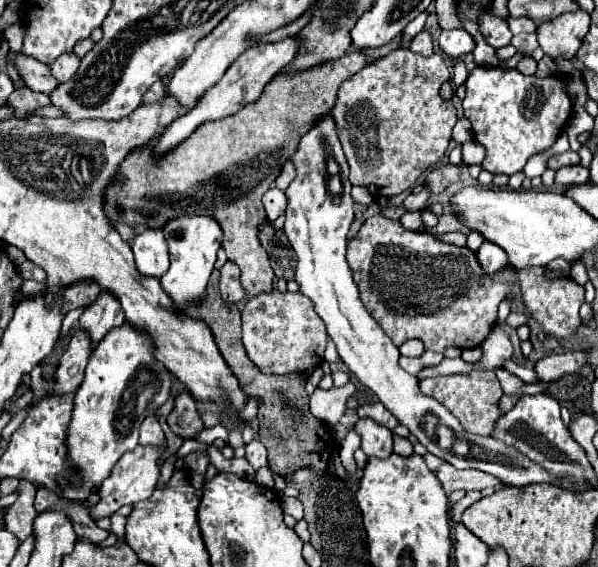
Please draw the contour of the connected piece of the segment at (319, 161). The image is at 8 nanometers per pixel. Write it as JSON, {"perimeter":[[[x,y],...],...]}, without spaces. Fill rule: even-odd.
{"perimeter":[[[322,115],[308,133],[304,133],[300,137],[300,143],[298,143],[298,149],[296,153],[292,155],[292,163],[296,167],[296,179],[290,183],[290,187],[286,189],[286,197],[288,197],[288,207],[286,207],[286,223],[284,223],[284,231],[298,255],[298,265],[296,265],[296,281],[300,285],[300,293],[304,293],[306,297],[310,297],[314,301],[314,307],[316,307],[316,313],[324,319],[326,323],[326,329],[328,329],[328,335],[330,339],[334,341],[336,349],[338,349],[338,355],[340,359],[346,363],[346,367],[350,369],[350,373],[356,375],[356,379],[366,387],[370,389],[374,395],[378,395],[378,399],[384,403],[386,409],[390,409],[398,421],[402,425],[406,425],[410,429],[410,433],[414,433],[418,437],[418,441],[430,451],[434,453],[436,457],[442,457],[446,459],[448,463],[452,463],[456,469],[466,469],[466,467],[474,467],[474,469],[480,469],[480,471],[486,471],[486,473],[492,473],[496,475],[502,483],[506,485],[514,485],[514,487],[522,487],[522,485],[532,485],[532,483],[552,483],[552,485],[560,485],[560,487],[566,487],[566,489],[576,489],[568,483],[564,483],[562,479],[552,479],[540,465],[536,463],[530,463],[530,459],[524,459],[524,455],[520,455],[518,451],[512,451],[512,447],[504,445],[504,443],[496,443],[496,439],[492,437],[482,437],[482,435],[474,435],[474,433],[468,433],[460,427],[460,423],[454,419],[454,415],[444,407],[440,405],[436,399],[424,395],[418,387],[418,377],[414,375],[408,375],[404,373],[404,369],[398,365],[398,359],[400,359],[400,353],[398,353],[398,347],[388,339],[388,335],[380,329],[380,325],[374,323],[372,315],[364,309],[362,305],[362,299],[358,295],[358,287],[352,279],[352,269],[346,261],[346,237],[348,237],[348,229],[350,229],[350,223],[354,219],[354,209],[352,209],[352,197],[350,197],[350,181],[348,181],[348,163],[346,163],[346,157],[344,157],[344,151],[342,151],[342,145],[340,145],[340,139],[338,139],[338,133],[336,133],[336,123],[332,119],[332,115]],[[328,155],[334,155],[336,157],[336,163],[340,165],[340,177],[342,177],[342,191],[340,195],[330,195],[328,189],[326,189],[326,159]],[[436,425],[446,425],[454,431],[456,437],[464,437],[468,443],[474,443],[480,447],[480,453],[484,455],[484,459],[480,457],[458,457],[454,455],[452,451],[448,449],[442,449],[438,445],[438,437],[436,437],[436,431],[434,427]]]}

